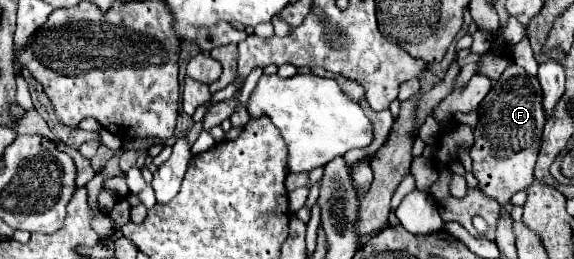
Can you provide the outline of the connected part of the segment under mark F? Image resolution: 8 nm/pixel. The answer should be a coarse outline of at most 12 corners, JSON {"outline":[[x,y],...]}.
{"outline":[[512,63],[478,107],[470,149],[482,193],[532,183],[546,111]]}

